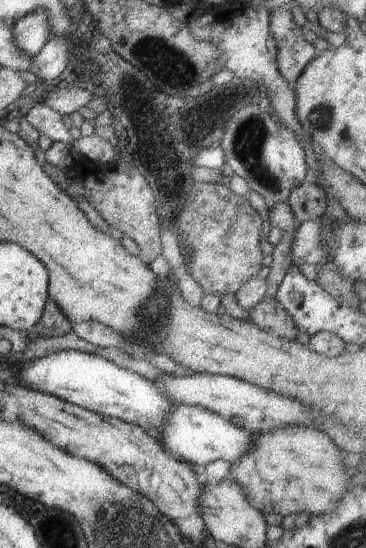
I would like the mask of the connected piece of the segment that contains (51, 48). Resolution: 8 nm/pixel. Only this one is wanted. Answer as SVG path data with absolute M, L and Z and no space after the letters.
M53 35L33 60L31 72L48 85L54 84L66 78L70 68L70 46L61 35Z

